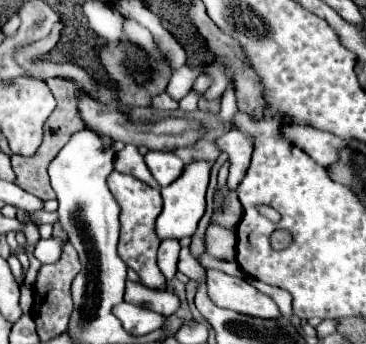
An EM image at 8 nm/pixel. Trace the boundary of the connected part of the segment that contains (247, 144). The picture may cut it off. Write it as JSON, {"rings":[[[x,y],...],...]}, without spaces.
{"rings":[[[231,129],[229,133],[221,135],[215,143],[231,159],[231,169],[229,169],[229,177],[227,177],[225,189],[227,191],[235,191],[239,187],[239,183],[243,181],[243,175],[247,173],[245,169],[249,167],[249,161],[251,161],[251,151],[253,151],[251,141],[247,139],[245,133],[241,133],[237,129]]]}

